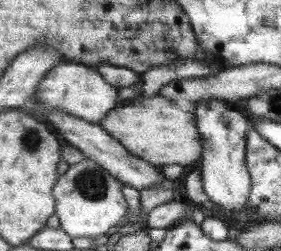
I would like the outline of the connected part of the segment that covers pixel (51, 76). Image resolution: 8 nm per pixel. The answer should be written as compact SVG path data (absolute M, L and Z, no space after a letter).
M65 61L47 72L33 96L45 109L59 109L95 125L106 119L107 113L117 105L117 88L96 68Z

